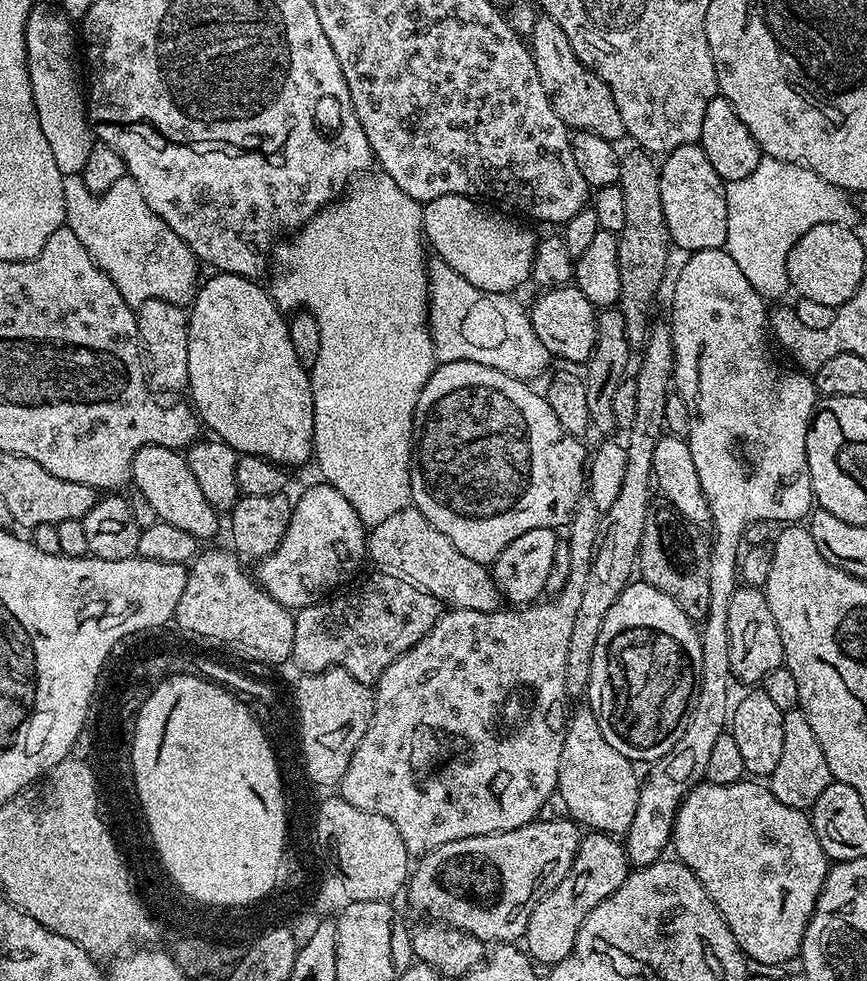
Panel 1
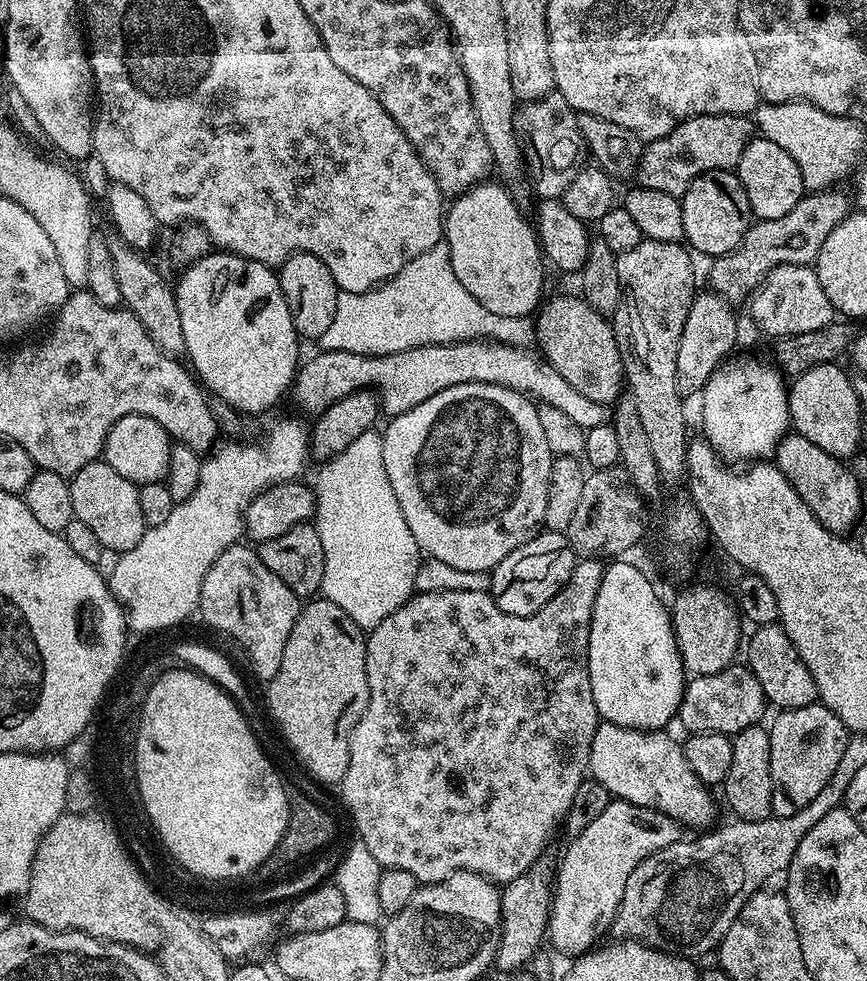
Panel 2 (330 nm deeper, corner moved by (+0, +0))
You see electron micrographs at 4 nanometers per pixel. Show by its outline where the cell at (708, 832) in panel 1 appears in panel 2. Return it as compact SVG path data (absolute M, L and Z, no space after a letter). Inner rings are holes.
M607 722L597 724L588 759L591 779L606 786L609 797L653 808L680 821L681 825L700 828L696 830L707 829L716 816L716 804L708 793L711 792L709 785L703 784L698 774L690 770L683 747L675 744L668 734L664 730L639 732Z

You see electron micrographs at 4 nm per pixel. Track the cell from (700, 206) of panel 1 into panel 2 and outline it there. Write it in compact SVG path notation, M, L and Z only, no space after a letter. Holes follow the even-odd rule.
M732 170L704 172L686 190L681 199L684 240L693 253L715 258L733 252L754 223L752 207L742 182Z

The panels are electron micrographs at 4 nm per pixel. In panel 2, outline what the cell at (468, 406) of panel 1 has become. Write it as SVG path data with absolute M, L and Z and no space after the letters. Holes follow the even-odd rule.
M482 382L450 386L450 390L442 390L442 394L434 394L434 398L426 398L422 406L414 406L414 410L406 410L402 414L391 417L387 422L388 429L383 429L382 432L382 462L386 462L386 478L390 478L390 486L394 486L394 498L398 498L398 506L402 506L402 518L406 518L406 526L410 526L410 534L414 534L421 553L439 562L446 562L449 566L457 567L458 570L491 573L492 569L502 562L502 558L506 558L511 552L523 546L527 540L537 535L546 514L546 498L554 453L552 447L546 442L546 434L542 434L542 422L538 422L537 405L523 392L515 392L506 386Z

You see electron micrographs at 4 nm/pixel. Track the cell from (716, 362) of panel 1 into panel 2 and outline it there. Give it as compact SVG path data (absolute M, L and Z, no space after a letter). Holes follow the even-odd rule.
M738 356L725 360L716 368L702 389L702 436L717 456L729 461L768 458L790 428L786 380L779 367L763 364L752 356Z

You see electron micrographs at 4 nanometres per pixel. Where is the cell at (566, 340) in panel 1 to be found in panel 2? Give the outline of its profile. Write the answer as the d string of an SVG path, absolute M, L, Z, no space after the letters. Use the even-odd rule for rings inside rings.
M481 182L477 184L475 188L471 188L455 197L455 199L447 205L442 240L443 243L447 244L450 250L450 266L454 266L454 274L458 278L458 282L462 282L462 286L466 286L466 290L470 290L470 294L474 294L474 298L478 298L478 302L482 302L482 306L486 306L486 310L490 310L490 314L531 317L533 313L539 309L542 303L542 297L545 295L543 292L546 261L540 251L540 242L536 238L536 229L530 223L529 217L527 220L527 218L520 213L521 205L518 203L516 197L512 195L511 191L509 191L503 183L500 183L501 185L492 183L493 182Z

